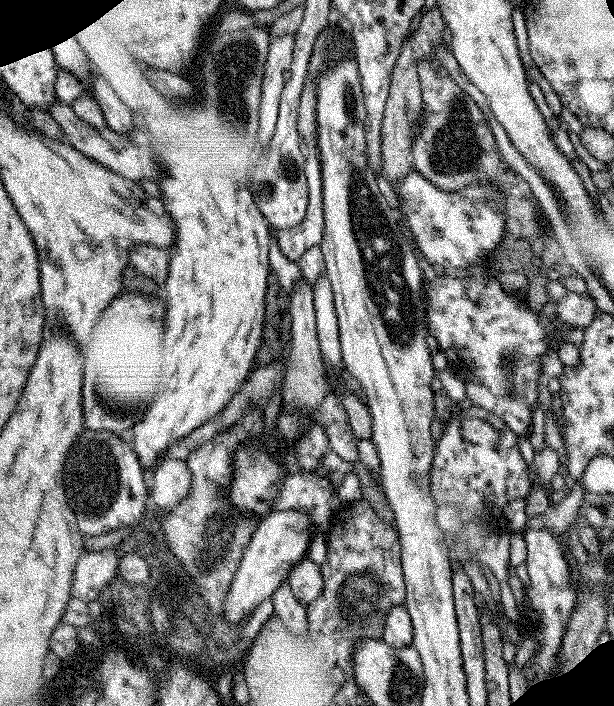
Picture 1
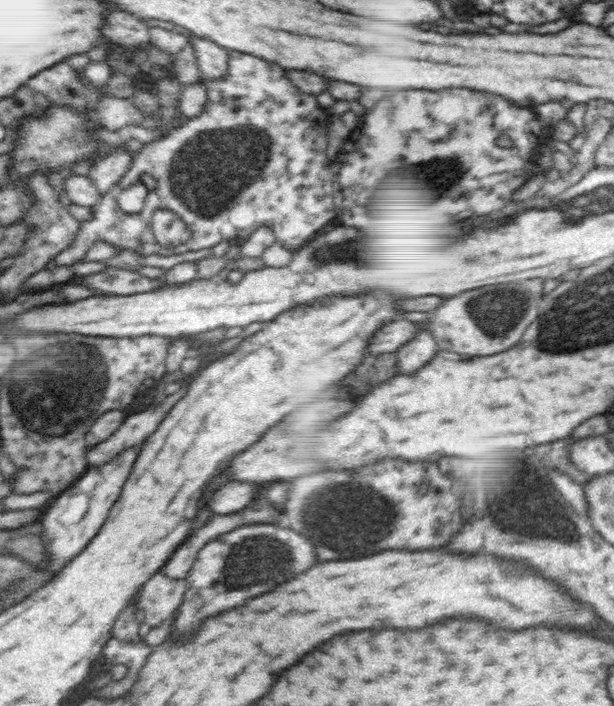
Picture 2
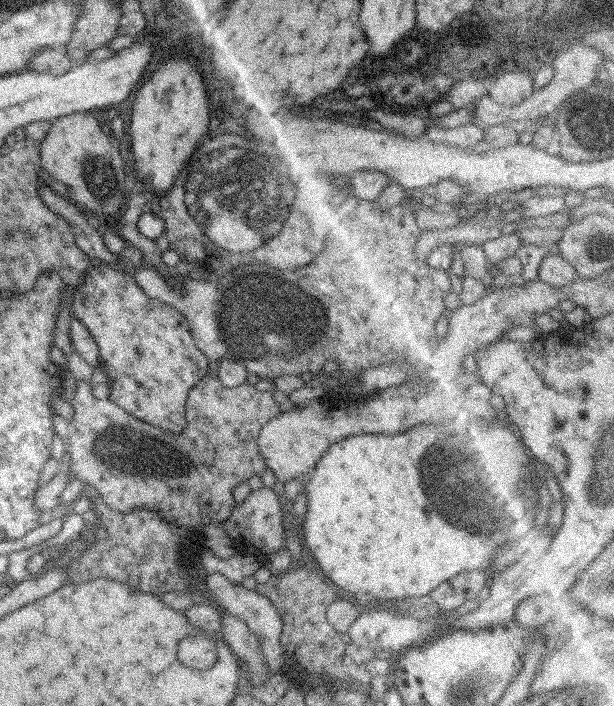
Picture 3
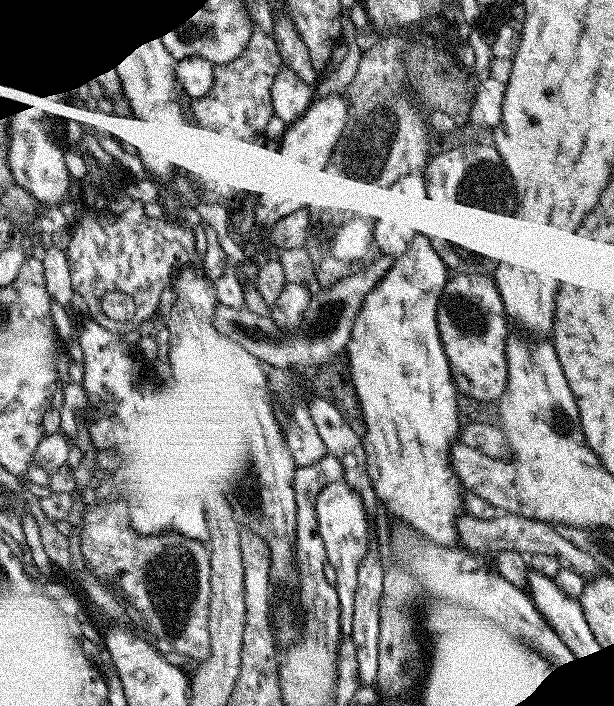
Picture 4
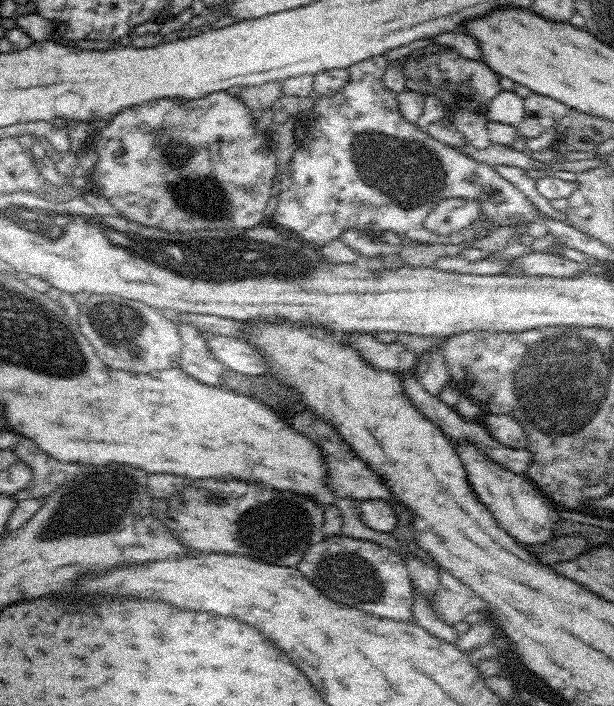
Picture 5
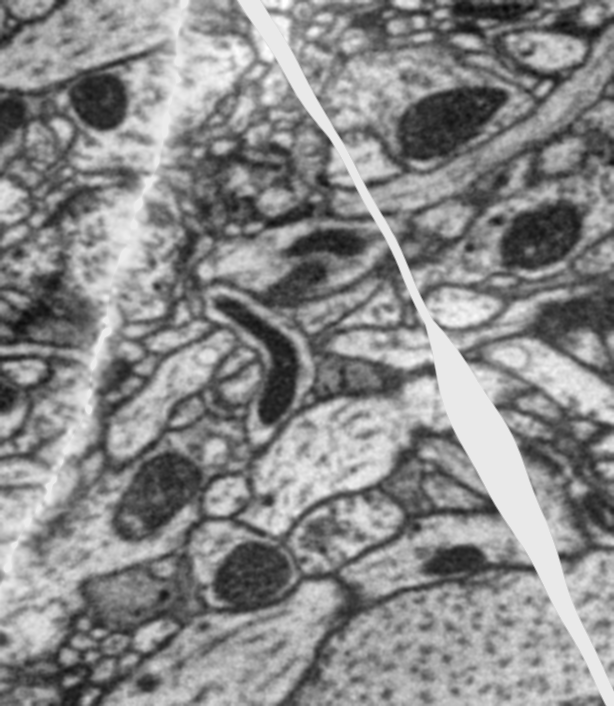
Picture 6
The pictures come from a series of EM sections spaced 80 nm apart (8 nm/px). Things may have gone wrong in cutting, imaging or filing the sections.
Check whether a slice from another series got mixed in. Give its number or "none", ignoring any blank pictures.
3

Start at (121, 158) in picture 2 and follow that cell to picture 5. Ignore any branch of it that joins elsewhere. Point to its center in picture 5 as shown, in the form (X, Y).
(517, 177)

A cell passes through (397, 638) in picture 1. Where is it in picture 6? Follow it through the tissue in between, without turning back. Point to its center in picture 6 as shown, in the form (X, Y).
(24, 371)

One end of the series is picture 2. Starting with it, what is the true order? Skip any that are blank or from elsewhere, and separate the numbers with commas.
2, 5, 1, 4, 6

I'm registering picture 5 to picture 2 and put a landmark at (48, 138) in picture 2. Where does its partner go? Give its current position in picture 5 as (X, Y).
(562, 151)

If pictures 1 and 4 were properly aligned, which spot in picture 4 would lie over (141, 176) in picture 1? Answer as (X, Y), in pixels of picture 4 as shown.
(497, 519)

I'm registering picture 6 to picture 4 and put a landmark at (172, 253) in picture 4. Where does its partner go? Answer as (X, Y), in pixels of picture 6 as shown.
(146, 291)

